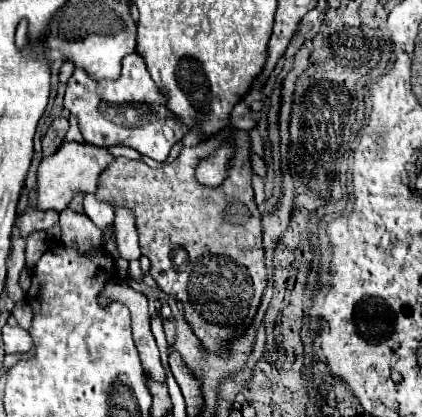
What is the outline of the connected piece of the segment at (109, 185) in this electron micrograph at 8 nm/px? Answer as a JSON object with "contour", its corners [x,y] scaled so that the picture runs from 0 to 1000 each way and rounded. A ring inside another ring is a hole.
{"contour":[[[533,309],[505,324],[500,333],[481,338],[467,353],[434,353],[429,372],[410,391],[391,391],[377,405],[348,400],[339,386],[315,386],[301,376],[277,376],[235,424],[235,448],[225,468],[239,482],[254,482],[273,496],[306,496],[325,520],[329,544],[329,578],[334,607],[358,626],[358,664],[372,674],[382,698],[415,712],[434,727],[438,765],[457,799],[495,832],[500,842],[528,842],[533,823],[571,803],[604,746],[614,736],[623,693],[633,683],[628,655],[628,616],[623,616],[623,583],[618,583],[618,511],[600,482],[600,448],[595,448],[595,386],[590,386],[590,319],[566,309]],[[543,348],[552,362],[547,400],[538,400],[538,424],[514,448],[491,448],[467,439],[462,405],[472,386],[491,381],[505,362]]]}

